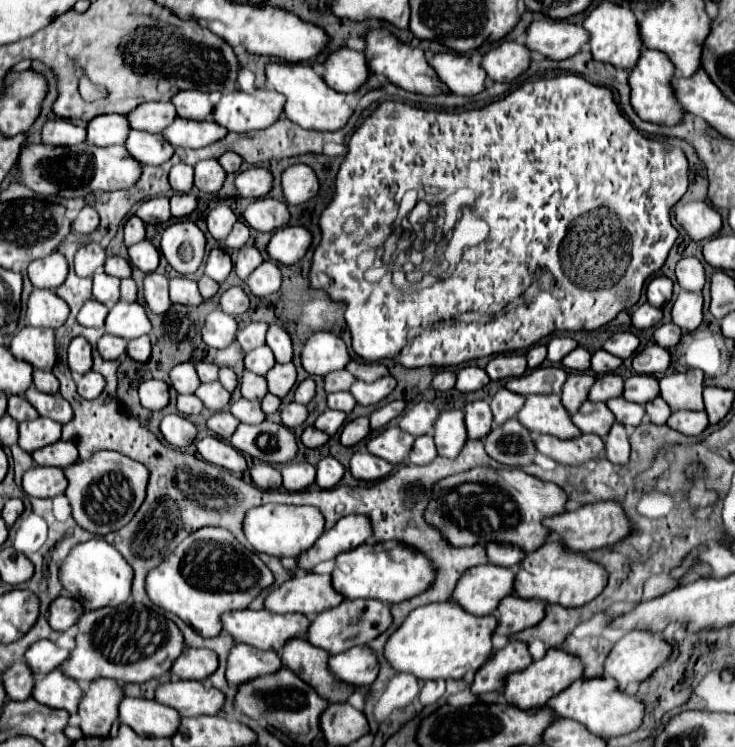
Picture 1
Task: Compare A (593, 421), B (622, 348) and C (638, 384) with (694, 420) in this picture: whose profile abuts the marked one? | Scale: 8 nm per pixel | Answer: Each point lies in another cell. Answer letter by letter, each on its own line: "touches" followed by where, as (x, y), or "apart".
A: apart
B: apart
C: apart

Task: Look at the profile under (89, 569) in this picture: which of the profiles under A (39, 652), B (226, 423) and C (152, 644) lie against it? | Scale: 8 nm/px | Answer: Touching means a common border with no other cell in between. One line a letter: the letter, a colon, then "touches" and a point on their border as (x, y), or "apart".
A: apart
B: apart
C: touches (108, 606)

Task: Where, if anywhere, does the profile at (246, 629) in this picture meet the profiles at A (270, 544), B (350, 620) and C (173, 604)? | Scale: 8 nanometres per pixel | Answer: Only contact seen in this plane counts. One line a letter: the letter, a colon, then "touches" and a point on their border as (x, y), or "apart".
A: apart
B: touches (309, 627)
C: touches (227, 612)

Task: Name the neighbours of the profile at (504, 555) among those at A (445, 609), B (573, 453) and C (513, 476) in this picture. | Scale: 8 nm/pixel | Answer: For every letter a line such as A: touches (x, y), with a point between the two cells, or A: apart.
A: apart
B: apart
C: touches (509, 543)

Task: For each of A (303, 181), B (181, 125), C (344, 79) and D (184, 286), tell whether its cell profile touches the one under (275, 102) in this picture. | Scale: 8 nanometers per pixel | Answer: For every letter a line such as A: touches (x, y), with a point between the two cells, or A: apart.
A: apart
B: touches (220, 124)
C: apart
D: apart

